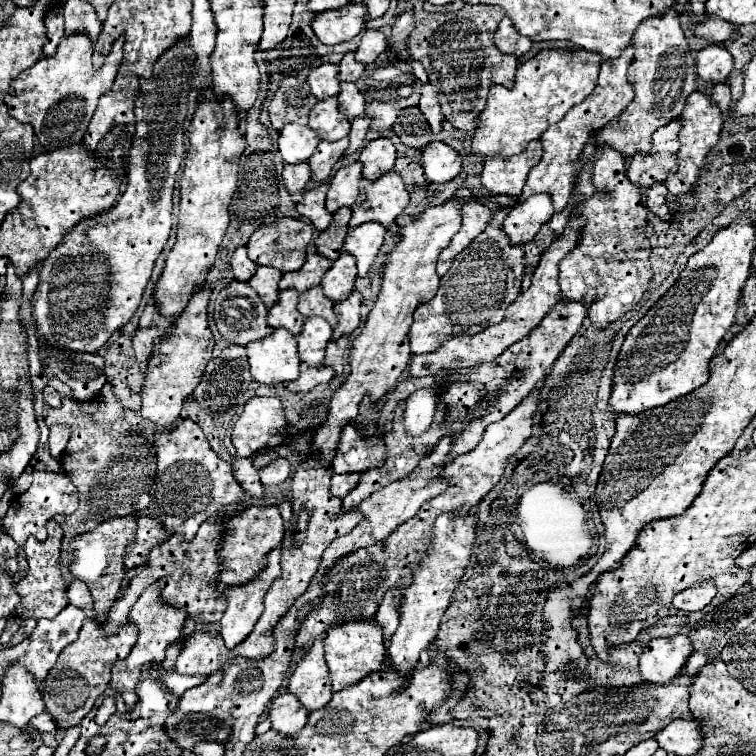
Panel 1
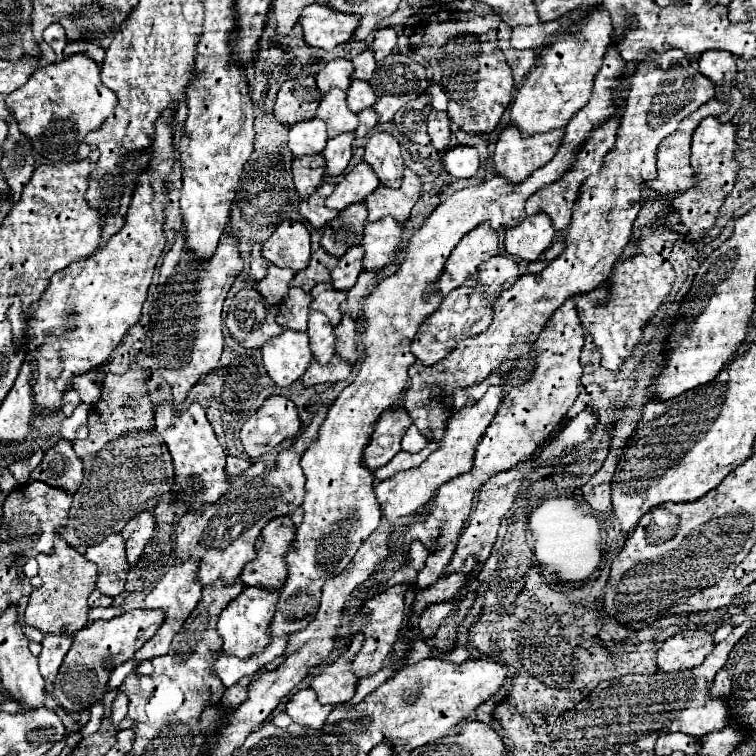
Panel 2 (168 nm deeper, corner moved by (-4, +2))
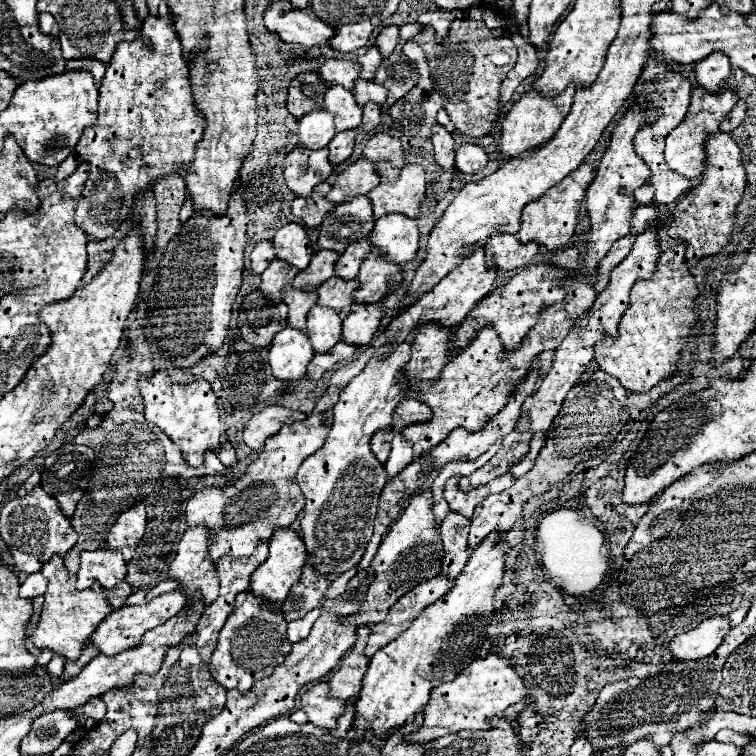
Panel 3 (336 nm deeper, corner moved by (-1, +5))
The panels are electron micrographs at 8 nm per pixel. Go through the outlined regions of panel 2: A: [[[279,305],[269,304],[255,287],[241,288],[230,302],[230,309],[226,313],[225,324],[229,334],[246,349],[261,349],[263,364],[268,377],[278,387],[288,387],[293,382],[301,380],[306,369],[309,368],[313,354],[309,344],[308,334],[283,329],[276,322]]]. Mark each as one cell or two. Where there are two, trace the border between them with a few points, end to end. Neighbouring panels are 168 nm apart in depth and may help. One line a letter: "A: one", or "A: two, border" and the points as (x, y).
A: two, border (283, 329), (277, 335), (268, 339), (261, 346), (261, 349)

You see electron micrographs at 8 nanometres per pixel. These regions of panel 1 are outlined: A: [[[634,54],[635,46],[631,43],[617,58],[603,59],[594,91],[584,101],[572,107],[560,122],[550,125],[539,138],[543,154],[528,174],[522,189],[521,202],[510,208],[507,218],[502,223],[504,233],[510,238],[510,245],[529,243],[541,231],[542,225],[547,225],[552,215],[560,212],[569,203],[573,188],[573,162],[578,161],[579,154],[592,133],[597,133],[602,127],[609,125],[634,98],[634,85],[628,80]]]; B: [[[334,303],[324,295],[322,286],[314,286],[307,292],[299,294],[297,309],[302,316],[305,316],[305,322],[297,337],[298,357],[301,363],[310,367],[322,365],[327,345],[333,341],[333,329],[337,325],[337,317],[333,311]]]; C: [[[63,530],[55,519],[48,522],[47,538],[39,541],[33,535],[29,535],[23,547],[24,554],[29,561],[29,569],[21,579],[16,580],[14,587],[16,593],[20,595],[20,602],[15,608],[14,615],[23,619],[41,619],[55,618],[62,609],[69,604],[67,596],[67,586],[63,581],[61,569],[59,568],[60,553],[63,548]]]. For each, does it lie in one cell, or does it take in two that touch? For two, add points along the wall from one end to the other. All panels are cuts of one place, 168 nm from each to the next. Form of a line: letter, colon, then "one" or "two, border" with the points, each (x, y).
A: two, border (522, 200), (534, 193), (546, 192), (550, 196), (555, 212)
B: two, border (305, 319), (308, 316), (322, 317), (333, 328)
C: one

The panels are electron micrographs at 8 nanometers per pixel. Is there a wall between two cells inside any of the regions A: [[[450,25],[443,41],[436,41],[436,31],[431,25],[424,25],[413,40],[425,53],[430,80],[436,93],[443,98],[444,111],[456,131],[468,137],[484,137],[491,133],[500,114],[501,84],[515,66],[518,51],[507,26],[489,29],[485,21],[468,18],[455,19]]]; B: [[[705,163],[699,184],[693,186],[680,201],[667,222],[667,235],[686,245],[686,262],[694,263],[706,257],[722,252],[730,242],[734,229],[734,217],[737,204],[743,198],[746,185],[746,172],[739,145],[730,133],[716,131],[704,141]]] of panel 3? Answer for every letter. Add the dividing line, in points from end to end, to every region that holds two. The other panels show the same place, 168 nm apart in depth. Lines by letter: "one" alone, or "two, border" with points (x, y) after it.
A: one
B: one

